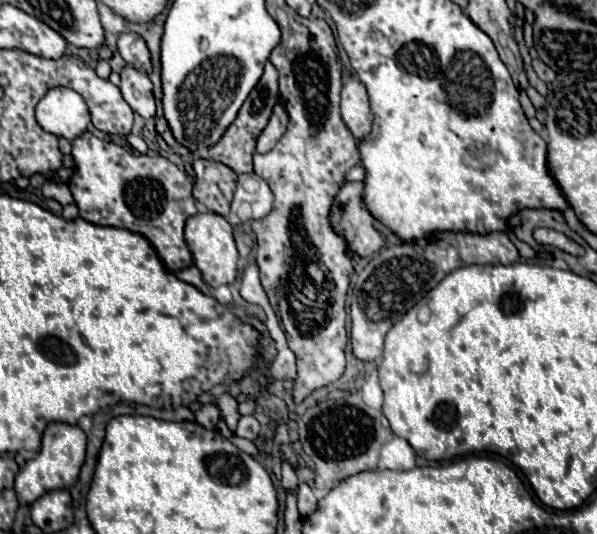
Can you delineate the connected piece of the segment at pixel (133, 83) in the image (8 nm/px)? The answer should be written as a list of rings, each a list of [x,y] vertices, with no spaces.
[[[126,64],[120,72],[120,92],[124,100],[132,106],[134,112],[138,112],[142,118],[152,118],[156,114],[154,96],[152,96],[152,82],[148,80],[148,74]]]

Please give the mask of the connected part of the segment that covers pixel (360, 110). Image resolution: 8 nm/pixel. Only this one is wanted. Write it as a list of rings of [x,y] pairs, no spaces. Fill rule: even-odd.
[[[352,74],[342,88],[340,108],[342,108],[342,118],[352,130],[354,138],[364,138],[372,126],[372,112],[370,112],[366,88],[356,74]]]

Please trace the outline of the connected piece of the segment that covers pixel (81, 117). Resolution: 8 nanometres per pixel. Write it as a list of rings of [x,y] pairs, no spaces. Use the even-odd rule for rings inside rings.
[[[58,86],[50,88],[46,96],[38,102],[36,122],[42,130],[72,140],[86,130],[90,114],[78,92]]]

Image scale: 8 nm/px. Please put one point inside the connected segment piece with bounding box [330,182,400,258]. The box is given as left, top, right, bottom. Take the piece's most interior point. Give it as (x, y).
(348, 219)

